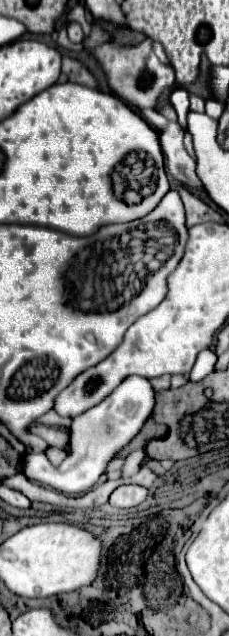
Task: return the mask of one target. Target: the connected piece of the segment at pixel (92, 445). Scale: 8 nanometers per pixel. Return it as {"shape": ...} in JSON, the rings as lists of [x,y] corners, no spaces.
{"shape":[[[138,375],[126,377],[102,403],[72,419],[68,457],[58,467],[54,467],[44,453],[30,453],[26,455],[24,475],[60,493],[68,495],[86,493],[96,485],[108,461],[134,439],[134,435],[140,431],[140,427],[152,413],[152,407],[154,407],[154,389],[150,381]]]}

